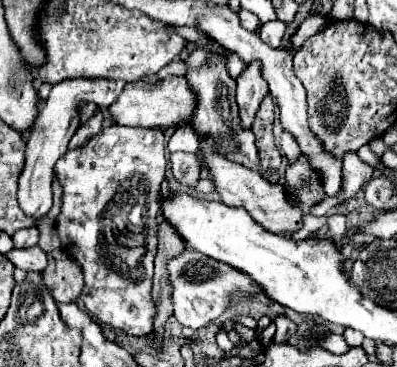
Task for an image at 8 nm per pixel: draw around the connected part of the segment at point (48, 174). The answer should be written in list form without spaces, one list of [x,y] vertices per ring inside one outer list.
[[[66,80],[52,86],[52,92],[38,114],[34,128],[28,136],[26,144],[26,162],[22,170],[22,178],[18,180],[18,202],[26,214],[32,218],[42,218],[52,208],[52,176],[54,176],[54,164],[58,158],[68,150],[68,142],[72,134],[76,132],[80,118],[78,118],[78,106],[82,102],[94,102],[96,106],[108,108],[122,92],[124,82],[122,80]]]

